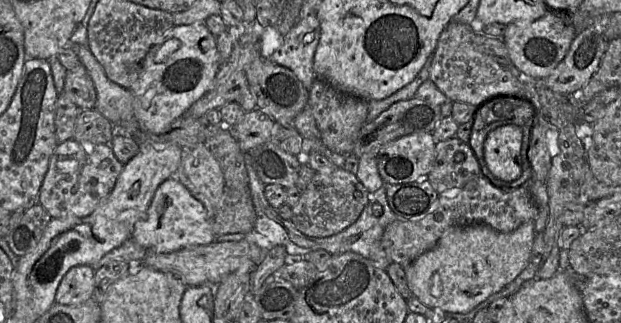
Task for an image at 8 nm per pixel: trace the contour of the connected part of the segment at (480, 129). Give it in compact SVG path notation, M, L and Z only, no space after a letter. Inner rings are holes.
M502 97L486 101L485 103L478 106L477 111L474 115L474 124L471 131L471 137L468 142L472 148L481 168L481 173L486 177L492 184L503 187L503 188L517 188L520 186L528 186L528 183L532 180L532 168L529 160L522 159L522 173L519 178L511 182L505 182L497 179L488 169L485 159L484 159L484 142L492 130L504 126L504 125L518 125L522 128L526 128L529 135L529 144L531 139L532 128L534 126L534 117L536 116L536 108L533 106L532 102L528 102L522 99L513 97Z

